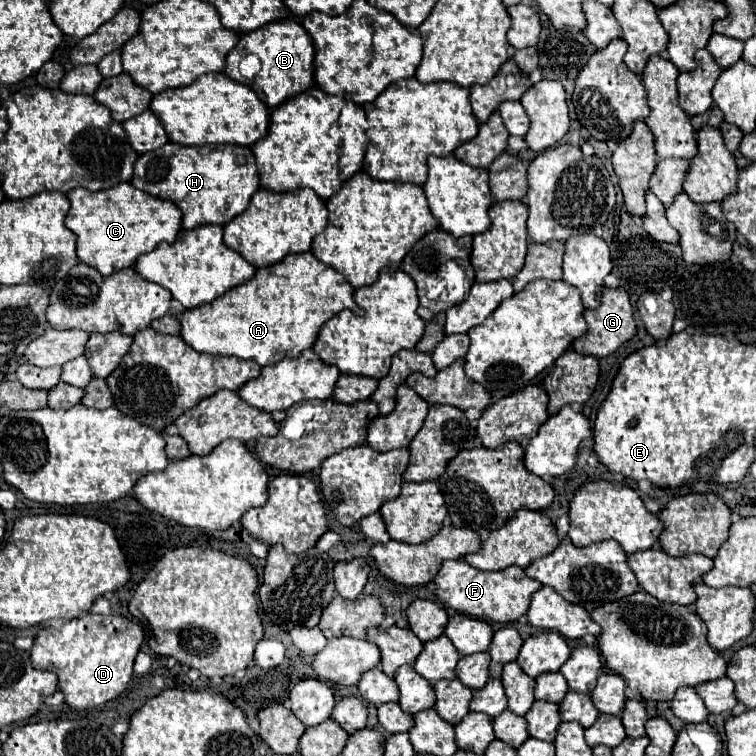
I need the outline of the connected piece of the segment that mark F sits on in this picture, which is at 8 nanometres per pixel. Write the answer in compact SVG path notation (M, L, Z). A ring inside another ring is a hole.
M445 560L443 568L435 578L435 584L437 584L435 596L445 606L457 612L465 612L469 616L477 616L487 622L501 622L501 624L515 622L517 618L525 616L533 592L543 588L543 584L529 578L523 568L513 566L499 572L487 572L469 566L465 560Z

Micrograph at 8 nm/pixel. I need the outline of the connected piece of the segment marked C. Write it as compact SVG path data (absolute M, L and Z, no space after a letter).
M117 184L103 192L75 188L69 192L71 210L65 226L77 236L77 256L103 276L137 262L137 256L155 250L159 242L173 242L181 230L181 210L169 200L137 190L133 184Z

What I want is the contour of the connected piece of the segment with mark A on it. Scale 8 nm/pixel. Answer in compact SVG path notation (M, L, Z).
M311 252L289 254L279 264L257 268L249 282L231 288L213 302L185 310L181 314L181 336L197 352L235 356L241 360L255 360L259 366L269 366L283 358L299 358L303 350L313 348L321 326L341 310L355 306L353 292L355 288L345 280L343 274L317 260Z

